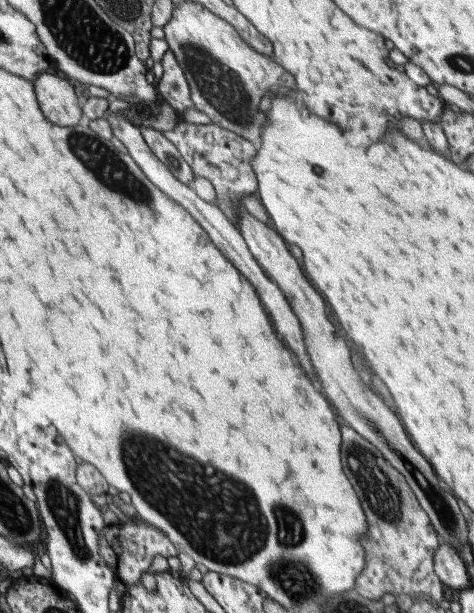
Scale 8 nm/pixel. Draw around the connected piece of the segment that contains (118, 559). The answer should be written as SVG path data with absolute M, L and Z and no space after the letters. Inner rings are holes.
M110 510L103 511L104 527L99 531L98 547L101 558L106 565L113 570L115 576L122 580L126 585L137 584L141 580L141 574L151 572L152 562L156 556L163 558L177 557L178 550L168 536L161 534L157 528L151 528L151 525L129 524L119 518L119 512L114 513Z

